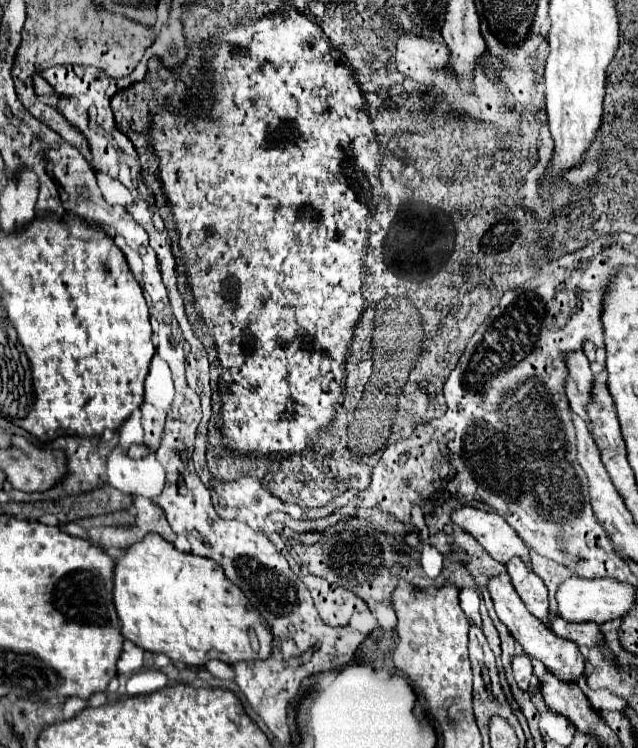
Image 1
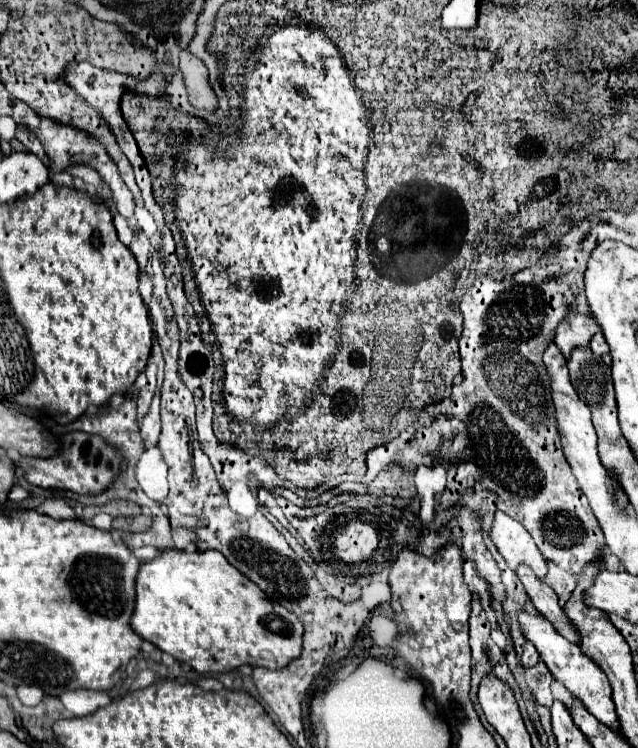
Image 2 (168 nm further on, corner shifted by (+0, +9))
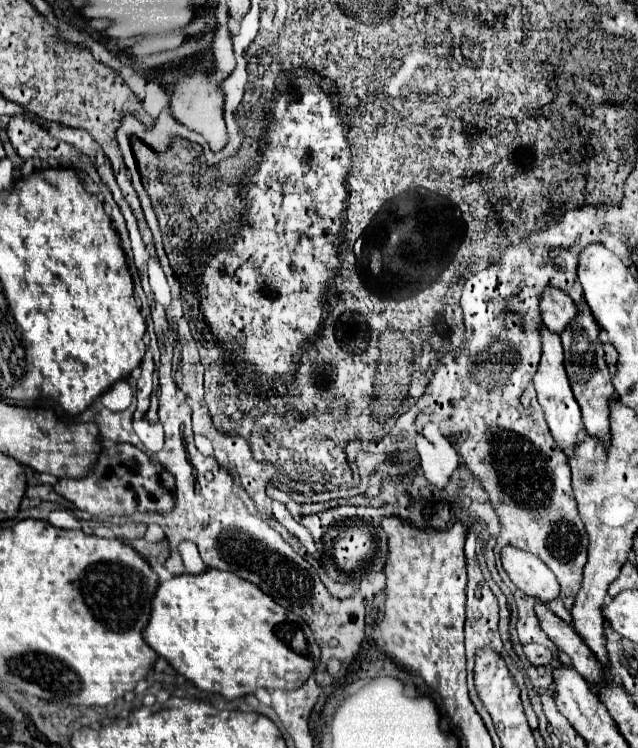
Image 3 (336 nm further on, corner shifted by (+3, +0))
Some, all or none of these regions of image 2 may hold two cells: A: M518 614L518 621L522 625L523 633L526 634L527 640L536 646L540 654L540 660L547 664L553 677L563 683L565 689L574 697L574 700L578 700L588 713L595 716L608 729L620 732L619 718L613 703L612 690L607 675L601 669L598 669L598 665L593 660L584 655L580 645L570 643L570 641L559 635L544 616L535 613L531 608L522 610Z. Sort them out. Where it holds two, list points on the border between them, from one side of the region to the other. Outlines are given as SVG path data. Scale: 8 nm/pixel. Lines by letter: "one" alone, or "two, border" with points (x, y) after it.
A: one

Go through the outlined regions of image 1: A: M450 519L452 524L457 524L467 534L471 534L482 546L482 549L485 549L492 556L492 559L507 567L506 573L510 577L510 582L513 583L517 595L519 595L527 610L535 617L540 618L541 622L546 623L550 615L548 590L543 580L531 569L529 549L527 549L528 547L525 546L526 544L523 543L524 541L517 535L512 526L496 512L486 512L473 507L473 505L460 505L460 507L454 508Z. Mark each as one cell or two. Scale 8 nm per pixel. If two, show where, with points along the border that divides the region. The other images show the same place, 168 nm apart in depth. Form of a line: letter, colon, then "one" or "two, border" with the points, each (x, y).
A: two, border (504, 565), (513, 555), (516, 555), (530, 568)

